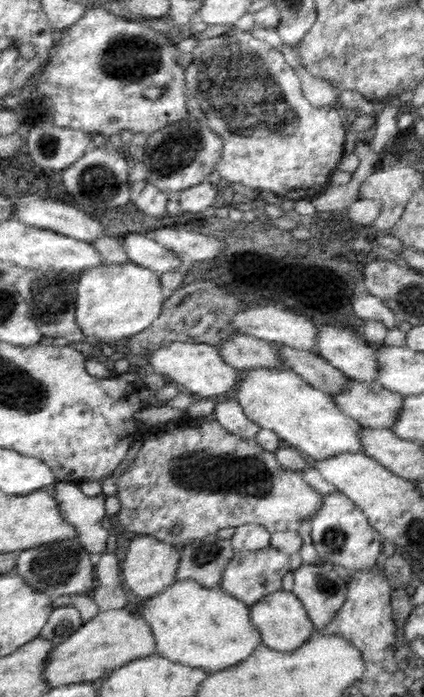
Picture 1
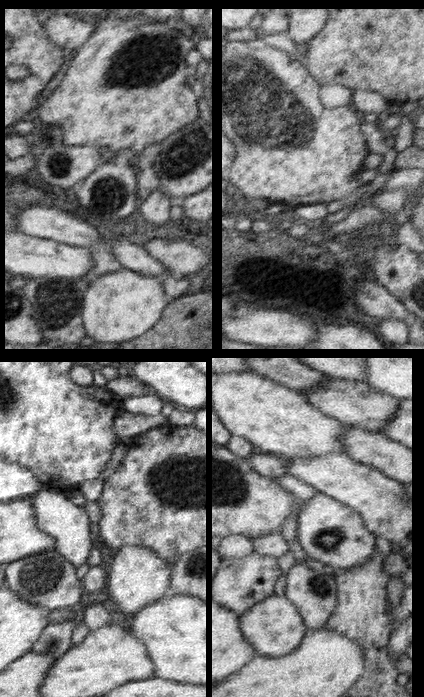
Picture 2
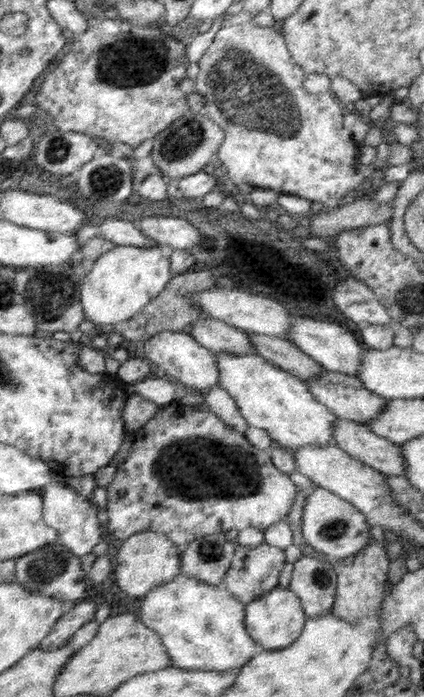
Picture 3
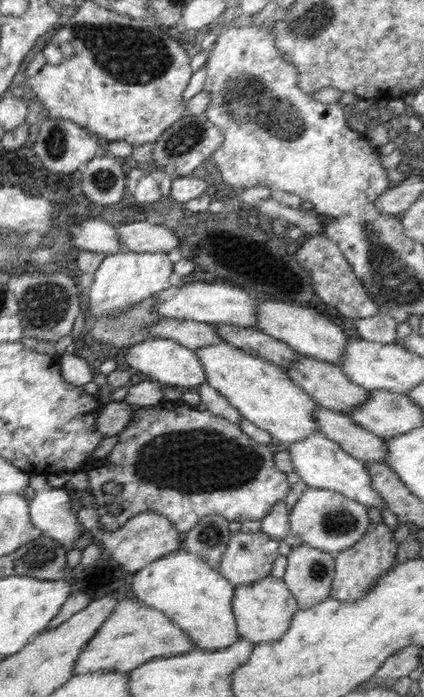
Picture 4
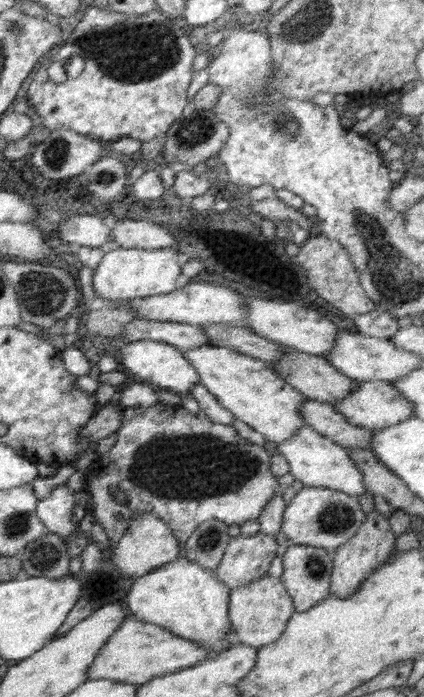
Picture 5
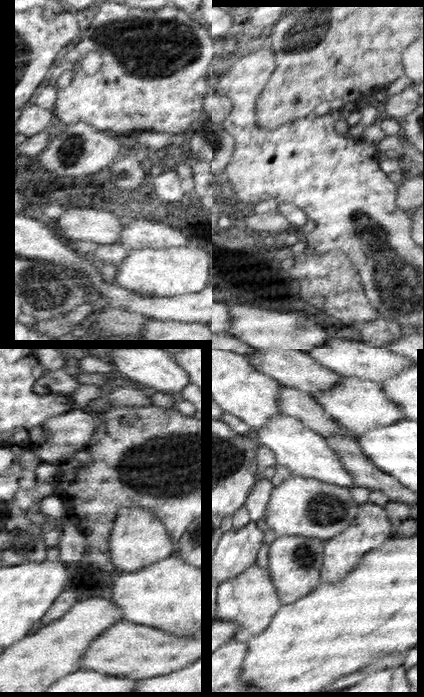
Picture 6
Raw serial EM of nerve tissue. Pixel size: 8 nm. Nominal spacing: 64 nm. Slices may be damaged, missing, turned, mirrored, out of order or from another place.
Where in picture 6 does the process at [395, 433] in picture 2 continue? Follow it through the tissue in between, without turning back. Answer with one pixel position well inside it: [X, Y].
[362, 406]

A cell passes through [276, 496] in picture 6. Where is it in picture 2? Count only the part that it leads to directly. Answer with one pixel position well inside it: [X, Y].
[332, 533]

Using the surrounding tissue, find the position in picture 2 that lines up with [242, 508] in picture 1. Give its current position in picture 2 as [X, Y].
[223, 517]

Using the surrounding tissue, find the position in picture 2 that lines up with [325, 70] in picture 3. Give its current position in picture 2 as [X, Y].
[346, 85]

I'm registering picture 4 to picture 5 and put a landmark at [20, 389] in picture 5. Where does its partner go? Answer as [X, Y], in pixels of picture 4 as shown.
[13, 400]

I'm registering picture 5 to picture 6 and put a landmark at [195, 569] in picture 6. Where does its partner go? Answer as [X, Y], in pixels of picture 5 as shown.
[205, 569]

